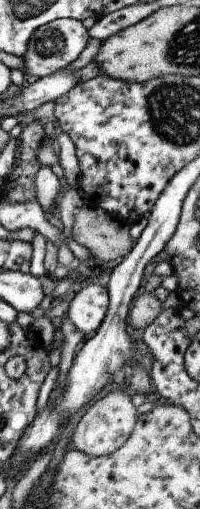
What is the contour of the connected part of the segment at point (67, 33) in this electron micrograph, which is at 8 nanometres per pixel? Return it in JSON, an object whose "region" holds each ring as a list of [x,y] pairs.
{"region":[[[59,18],[38,27],[29,38],[26,52],[22,55],[25,74],[28,79],[38,79],[50,76],[52,73],[65,69],[73,60],[78,58],[82,49],[89,43],[88,29],[80,20],[73,18]]]}

